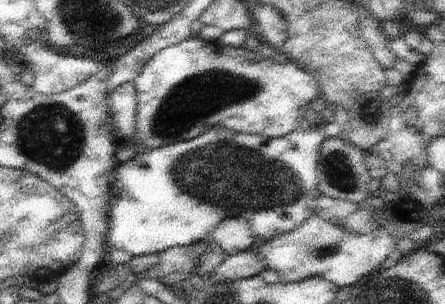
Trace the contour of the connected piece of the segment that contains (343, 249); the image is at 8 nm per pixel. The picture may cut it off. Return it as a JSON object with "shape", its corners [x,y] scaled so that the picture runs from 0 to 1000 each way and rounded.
{"shape":[[[708,701],[654,760],[580,803],[600,885],[622,891],[636,928],[674,928],[703,908],[746,924],[760,947],[798,938],[807,921],[849,895],[861,862],[894,819],[892,773],[874,773],[861,747],[827,770],[780,760],[766,734],[735,727]]]}

